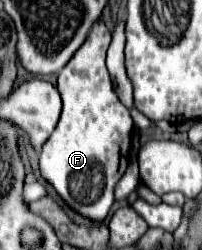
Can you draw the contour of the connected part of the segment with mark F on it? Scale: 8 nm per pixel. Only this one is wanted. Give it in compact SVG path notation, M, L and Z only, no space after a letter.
M97 19L85 43L59 71L57 89L63 99L63 113L39 155L43 179L57 189L69 207L93 221L103 221L115 201L115 187L127 169L123 141L131 141L133 129L131 113L117 99L105 67L109 43L111 31L103 19Z

